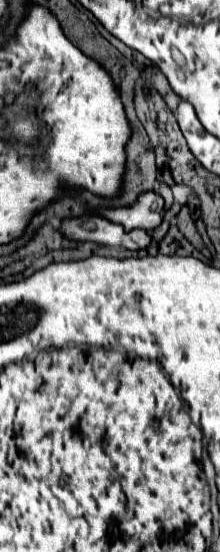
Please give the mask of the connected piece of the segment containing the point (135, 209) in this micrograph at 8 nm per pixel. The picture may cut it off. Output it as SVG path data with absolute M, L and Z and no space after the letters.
M148 191L148 193L142 193L132 207L104 209L100 213L102 217L124 225L126 231L132 231L132 229L154 231L162 223L162 217L164 217L164 199Z

